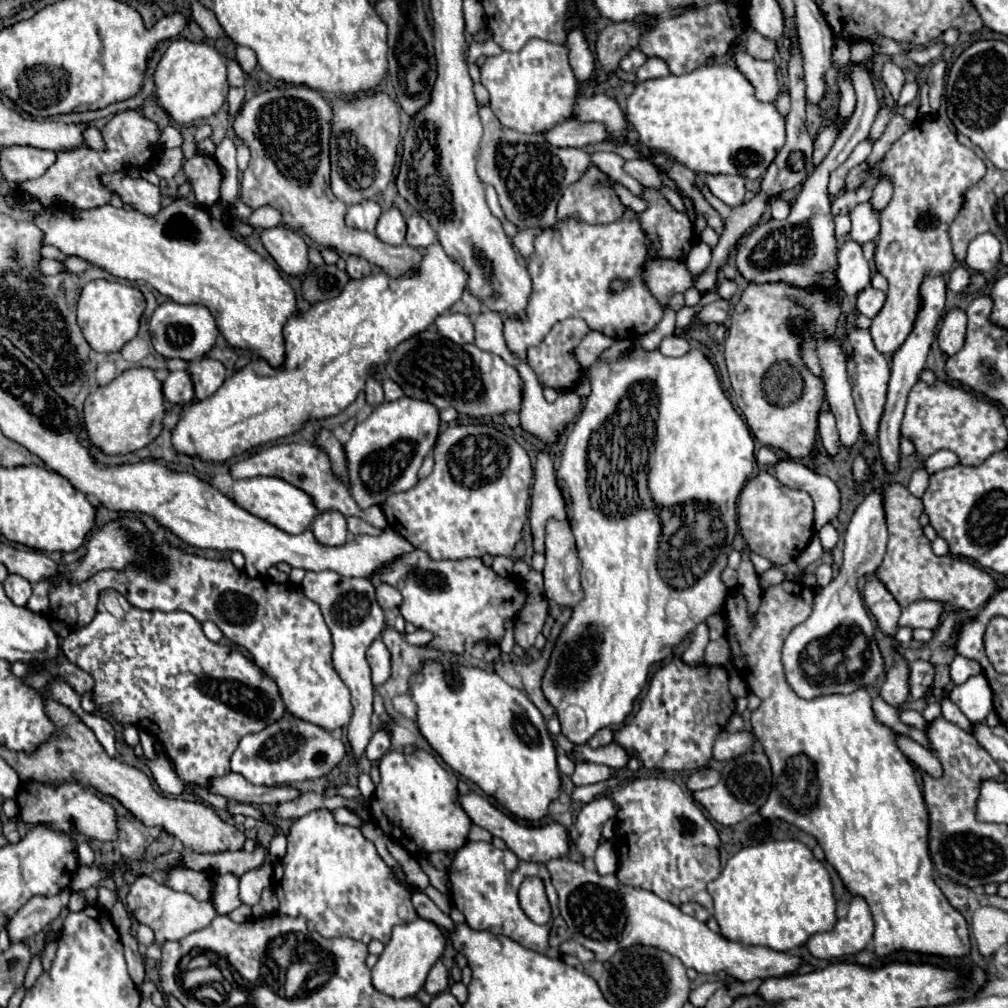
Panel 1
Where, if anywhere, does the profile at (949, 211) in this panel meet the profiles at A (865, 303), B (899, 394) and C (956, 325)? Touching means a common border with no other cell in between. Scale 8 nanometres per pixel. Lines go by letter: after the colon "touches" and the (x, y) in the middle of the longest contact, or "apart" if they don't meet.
A: touches (882, 306)
B: touches (919, 306)
C: apart

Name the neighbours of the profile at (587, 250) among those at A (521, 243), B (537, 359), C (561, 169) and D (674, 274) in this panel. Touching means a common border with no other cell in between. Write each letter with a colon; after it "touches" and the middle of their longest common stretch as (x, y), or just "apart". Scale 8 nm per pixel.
A: touches (533, 245)
B: touches (551, 328)
C: touches (549, 227)
D: touches (649, 287)

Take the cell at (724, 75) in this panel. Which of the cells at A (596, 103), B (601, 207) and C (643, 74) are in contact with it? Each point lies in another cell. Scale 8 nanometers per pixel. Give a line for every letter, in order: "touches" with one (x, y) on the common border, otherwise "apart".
A: touches (626, 120)
B: apart
C: touches (653, 78)

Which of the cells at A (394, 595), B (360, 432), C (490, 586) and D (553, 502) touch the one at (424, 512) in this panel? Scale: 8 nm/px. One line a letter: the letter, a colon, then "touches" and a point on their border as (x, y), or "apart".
A: apart
B: touches (399, 492)
C: touches (444, 558)
D: touches (530, 494)

